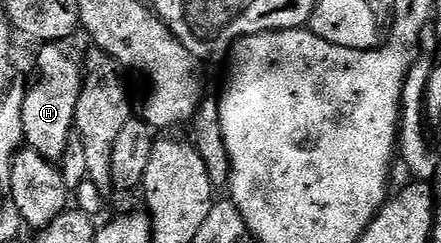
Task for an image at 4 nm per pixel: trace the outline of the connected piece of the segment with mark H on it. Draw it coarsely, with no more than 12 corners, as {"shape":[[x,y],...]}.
{"shape":[[59,44],[39,50],[23,141],[62,159],[84,71]]}

